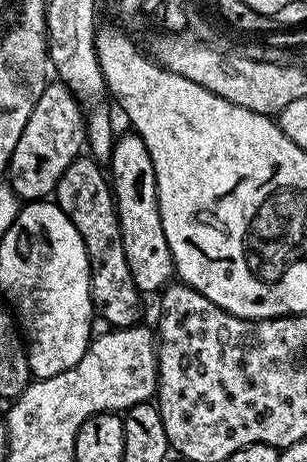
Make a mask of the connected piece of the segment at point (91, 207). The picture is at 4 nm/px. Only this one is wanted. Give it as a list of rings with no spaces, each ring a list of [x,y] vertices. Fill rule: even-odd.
[[[78,157],[67,165],[63,177],[59,177],[57,190],[55,192],[55,202],[57,207],[79,229],[79,237],[83,237],[83,245],[87,253],[89,262],[89,296],[93,302],[93,310],[101,319],[113,329],[123,327],[135,327],[142,322],[141,319],[141,299],[142,292],[138,291],[135,281],[131,277],[131,269],[127,265],[127,253],[123,253],[123,241],[121,240],[121,230],[117,220],[117,207],[113,204],[113,192],[110,180],[103,170],[102,164],[92,157]]]

